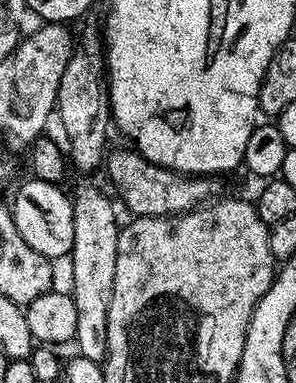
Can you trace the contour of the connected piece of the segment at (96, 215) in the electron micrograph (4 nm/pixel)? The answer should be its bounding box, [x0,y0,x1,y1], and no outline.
[70,184,121,365]

